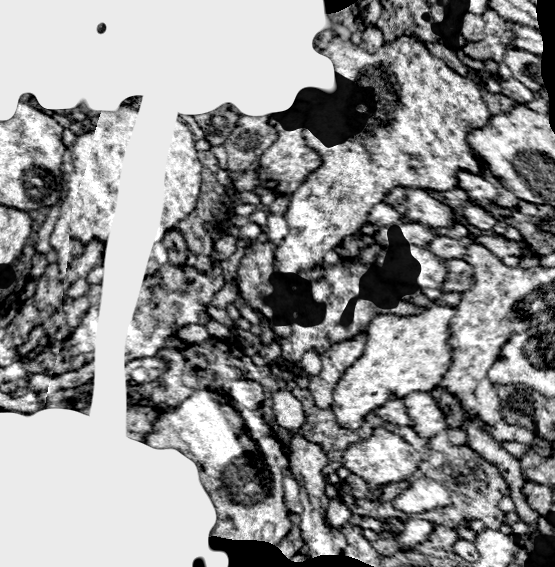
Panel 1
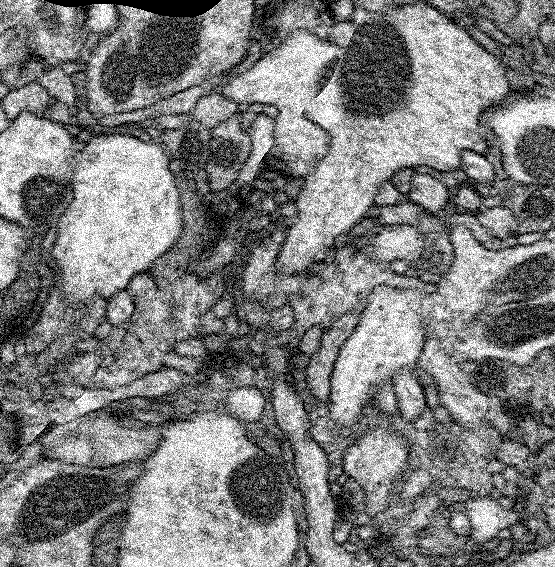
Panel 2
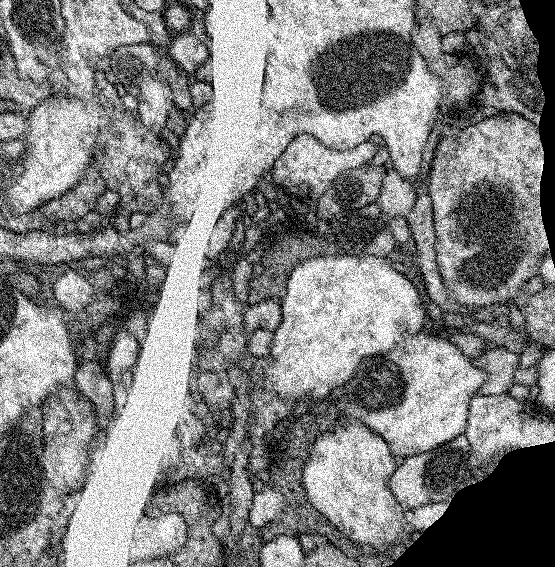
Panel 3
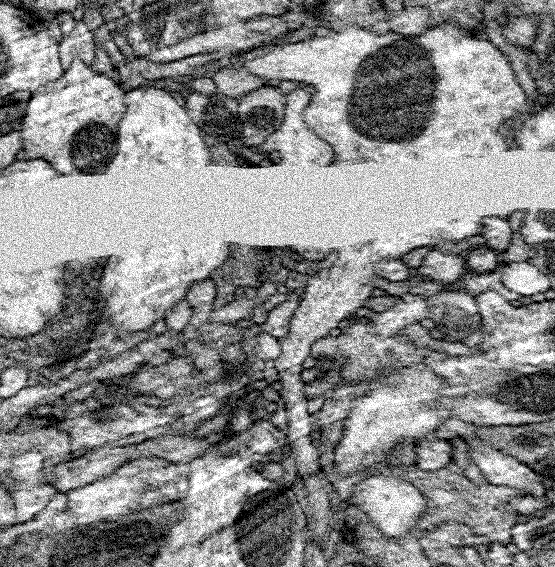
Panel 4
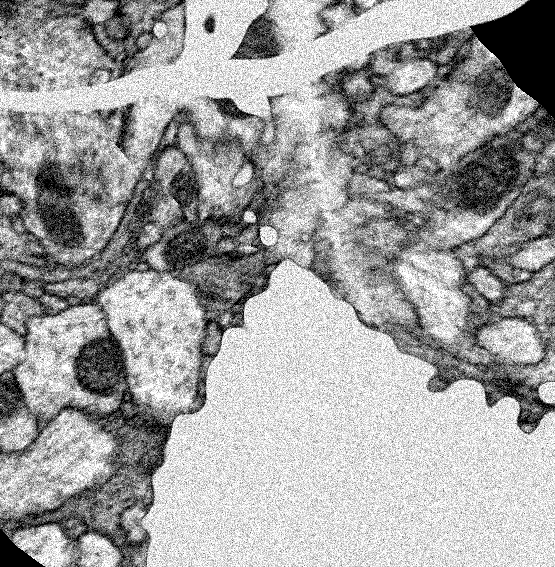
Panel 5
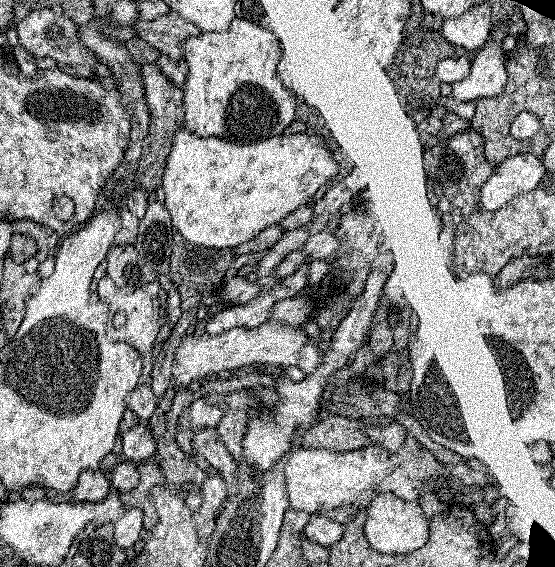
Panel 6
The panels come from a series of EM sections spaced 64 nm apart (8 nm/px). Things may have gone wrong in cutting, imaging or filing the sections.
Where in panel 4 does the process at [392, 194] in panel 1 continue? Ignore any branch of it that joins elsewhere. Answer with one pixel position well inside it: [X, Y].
[414, 258]

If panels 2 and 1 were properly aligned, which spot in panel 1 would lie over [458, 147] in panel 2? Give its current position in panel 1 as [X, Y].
[454, 168]

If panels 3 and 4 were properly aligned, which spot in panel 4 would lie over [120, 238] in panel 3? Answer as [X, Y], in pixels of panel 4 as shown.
[295, 381]

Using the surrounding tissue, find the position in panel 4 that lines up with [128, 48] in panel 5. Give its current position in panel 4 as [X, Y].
[307, 26]

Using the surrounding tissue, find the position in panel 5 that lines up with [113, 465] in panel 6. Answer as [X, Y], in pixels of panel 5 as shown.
[339, 80]

